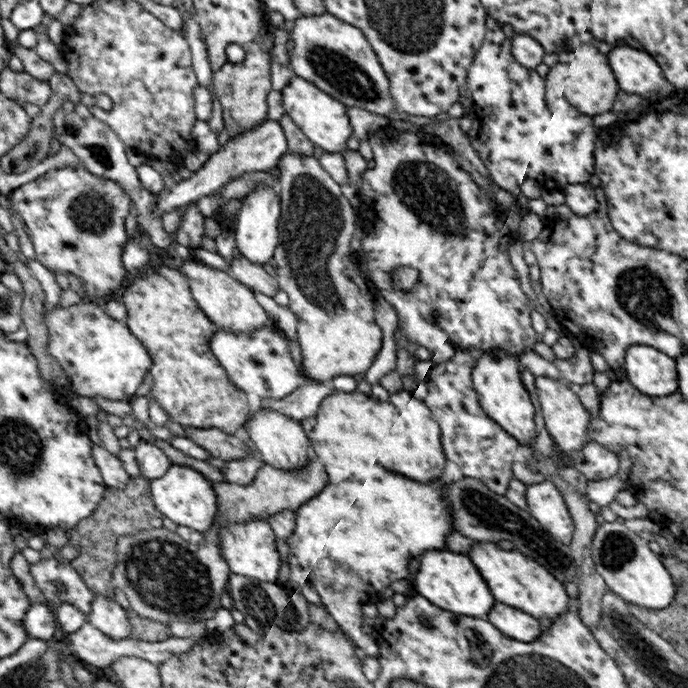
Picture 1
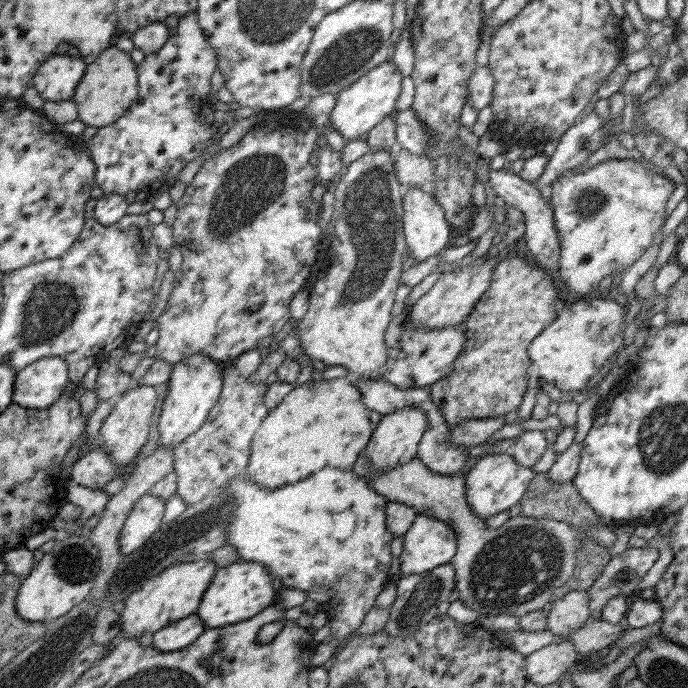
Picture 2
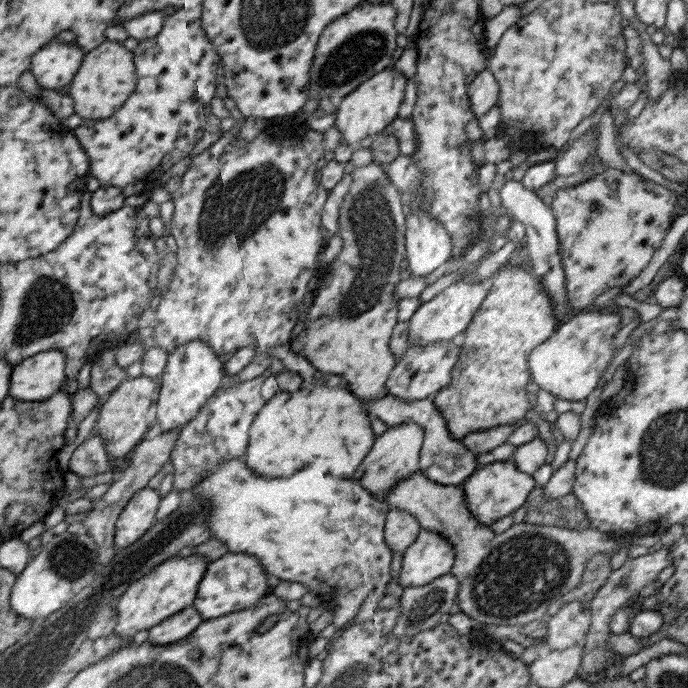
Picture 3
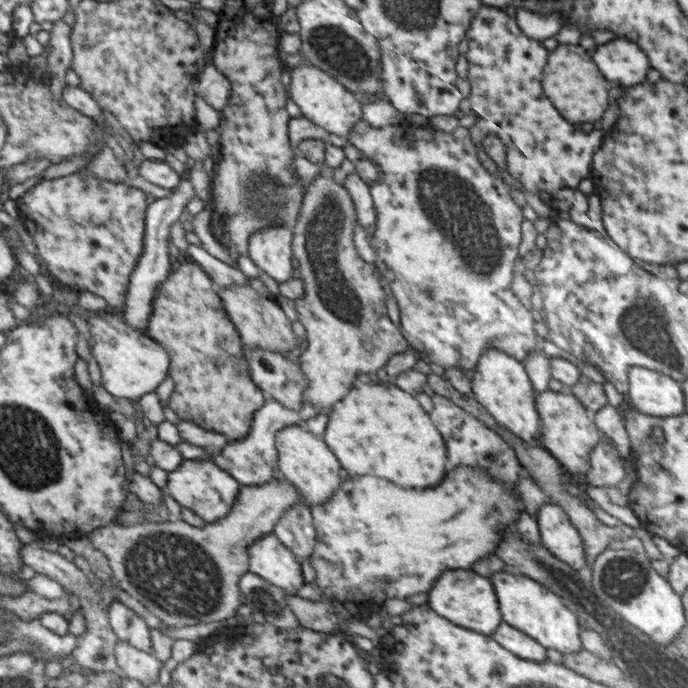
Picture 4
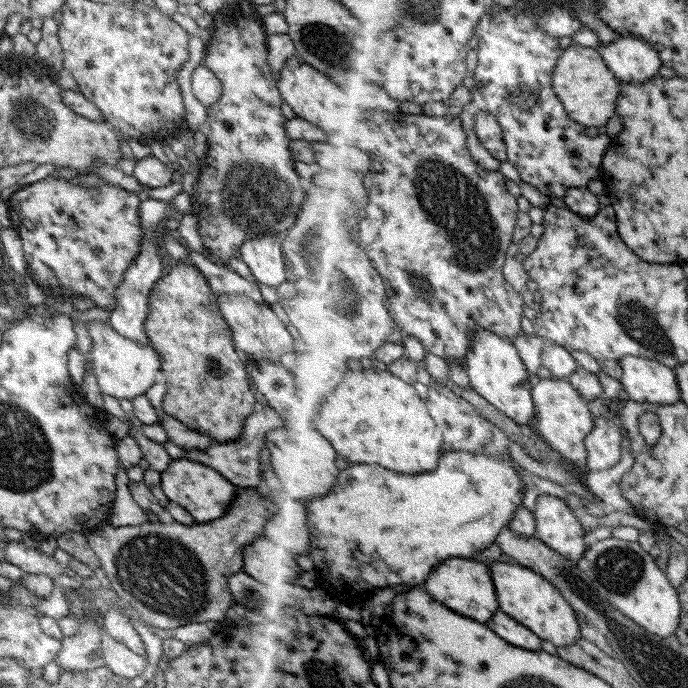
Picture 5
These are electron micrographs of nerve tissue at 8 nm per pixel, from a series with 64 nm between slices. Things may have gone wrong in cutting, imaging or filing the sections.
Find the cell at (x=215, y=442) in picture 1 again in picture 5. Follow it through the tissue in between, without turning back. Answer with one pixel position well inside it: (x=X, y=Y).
(x=183, y=436)

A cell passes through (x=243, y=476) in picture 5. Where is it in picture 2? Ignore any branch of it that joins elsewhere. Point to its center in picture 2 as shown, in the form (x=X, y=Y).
(x=436, y=453)

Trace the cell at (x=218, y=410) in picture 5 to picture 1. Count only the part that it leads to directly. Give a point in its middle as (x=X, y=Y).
(x=191, y=386)

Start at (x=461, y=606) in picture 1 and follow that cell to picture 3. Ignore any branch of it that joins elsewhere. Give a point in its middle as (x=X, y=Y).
(x=232, y=583)

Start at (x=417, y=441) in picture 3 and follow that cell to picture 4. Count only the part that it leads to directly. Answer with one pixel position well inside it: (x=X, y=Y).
(x=305, y=460)

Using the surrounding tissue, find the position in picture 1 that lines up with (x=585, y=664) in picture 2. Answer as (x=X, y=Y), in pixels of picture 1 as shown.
(x=97, y=675)

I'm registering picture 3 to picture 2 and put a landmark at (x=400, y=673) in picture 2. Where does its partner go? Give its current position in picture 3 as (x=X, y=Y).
(x=402, y=681)

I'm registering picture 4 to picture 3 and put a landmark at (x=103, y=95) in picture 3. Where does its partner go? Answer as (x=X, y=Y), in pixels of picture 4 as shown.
(x=574, y=96)

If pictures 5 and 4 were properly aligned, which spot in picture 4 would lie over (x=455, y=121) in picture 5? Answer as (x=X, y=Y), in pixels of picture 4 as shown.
(x=462, y=134)

